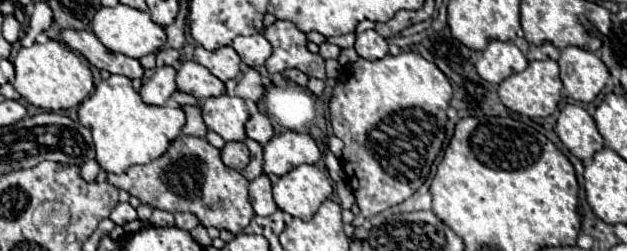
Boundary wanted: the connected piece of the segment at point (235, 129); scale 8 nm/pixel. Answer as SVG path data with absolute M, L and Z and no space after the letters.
M220 95L202 101L202 119L208 129L222 135L224 141L244 141L244 125L248 121L248 107L240 97Z

